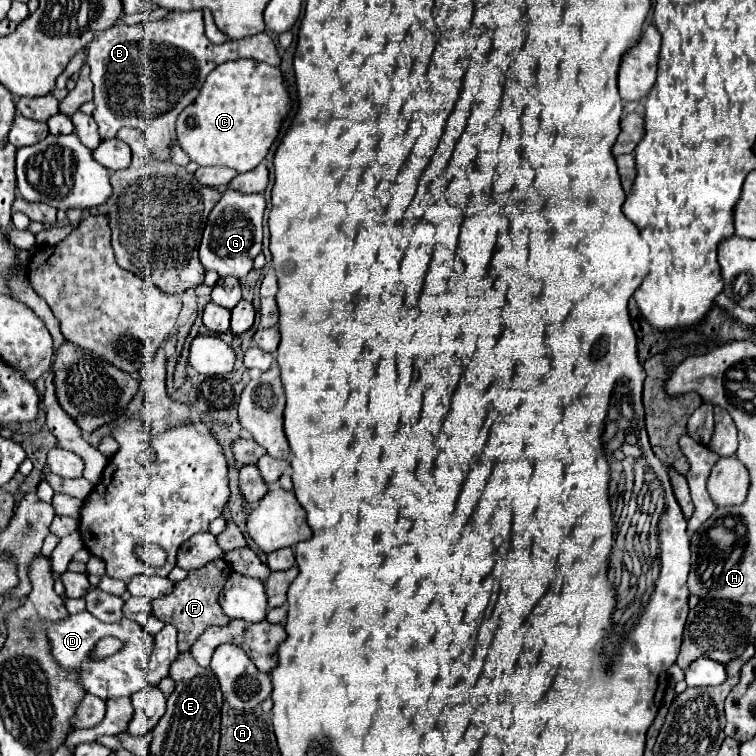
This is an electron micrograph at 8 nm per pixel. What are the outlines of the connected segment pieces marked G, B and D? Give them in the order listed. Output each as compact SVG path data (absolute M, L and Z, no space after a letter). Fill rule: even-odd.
M226 190L220 202L210 212L210 218L204 228L204 236L200 242L200 262L206 270L216 270L220 278L236 276L242 278L250 272L254 256L262 248L262 216L264 216L266 200L262 194L240 194L234 190Z
M168 12L156 22L136 26L112 26L88 46L90 80L94 84L94 120L102 138L114 138L124 126L138 128L152 140L152 156L166 160L168 144L176 138L174 122L178 114L196 100L204 78L218 64L238 58L252 58L270 66L280 64L274 40L266 34L254 34L226 44L212 44L204 34L202 12Z
M88 610L78 612L78 614L68 614L66 618L52 622L52 620L42 620L42 628L50 640L50 650L54 660L58 662L60 668L74 672L78 676L78 684L92 696L98 696L102 700L108 698L116 698L116 696L132 696L136 690L146 688L146 680L144 680L144 658L150 658L152 648L154 648L154 636L150 636L142 626L138 626L136 622L122 618L120 622L108 624L98 620L96 616L92 616ZM106 636L114 636L122 642L122 648L112 654L112 656L104 656L104 658L94 658L94 646L100 638Z

